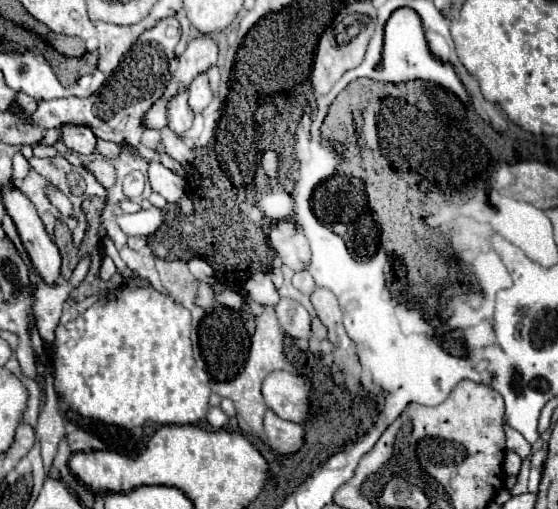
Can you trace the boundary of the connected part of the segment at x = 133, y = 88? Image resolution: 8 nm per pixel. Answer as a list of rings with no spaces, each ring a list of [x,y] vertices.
[[[174,18],[160,20],[154,28],[146,30],[132,50],[124,56],[118,70],[104,82],[98,94],[90,98],[64,98],[38,102],[38,108],[32,112],[32,122],[44,128],[60,128],[60,124],[76,124],[88,126],[102,140],[110,140],[120,144],[126,140],[132,146],[140,144],[140,136],[144,132],[142,116],[144,112],[162,96],[166,86],[166,54],[168,60],[174,56],[174,48],[180,40],[180,24]]]

